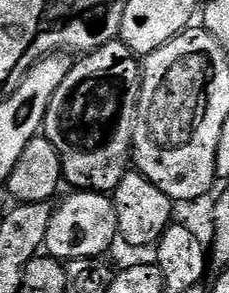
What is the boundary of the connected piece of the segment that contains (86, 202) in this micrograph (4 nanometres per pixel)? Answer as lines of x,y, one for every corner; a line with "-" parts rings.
75,191
59,208
53,209
45,251
56,260
69,262
76,259
101,257
113,240
118,236
118,219
114,201
109,195
101,192

